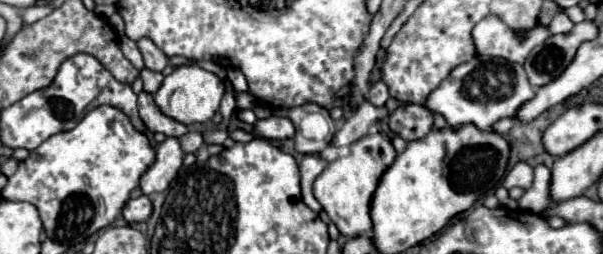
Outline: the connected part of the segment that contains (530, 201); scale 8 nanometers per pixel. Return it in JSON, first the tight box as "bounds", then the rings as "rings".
{"bounds":[519,165,551,215],"rings":[[[537,165],[535,167],[535,181],[525,191],[525,195],[519,199],[519,207],[523,211],[535,213],[535,215],[541,213],[549,205],[549,201],[551,201],[549,183],[551,183],[551,171],[545,165]]]}

